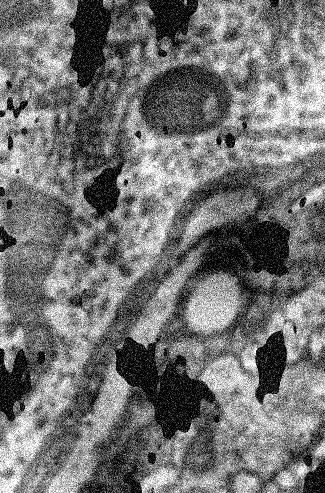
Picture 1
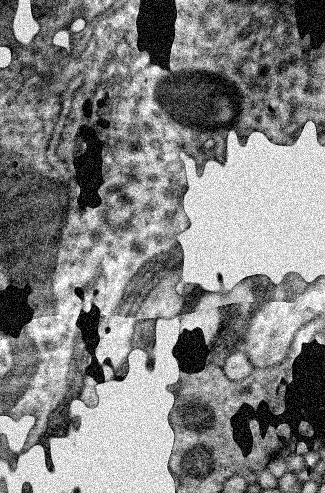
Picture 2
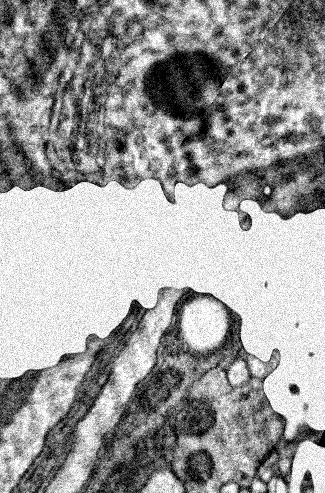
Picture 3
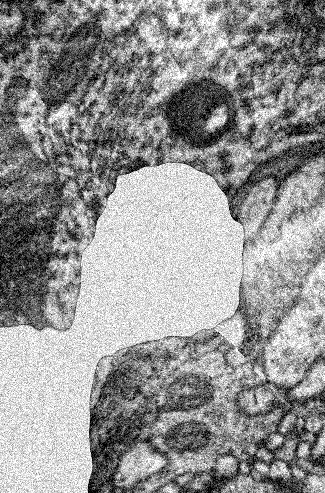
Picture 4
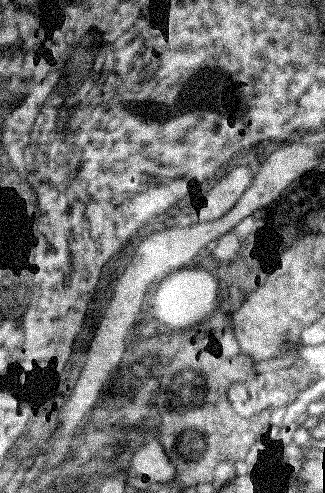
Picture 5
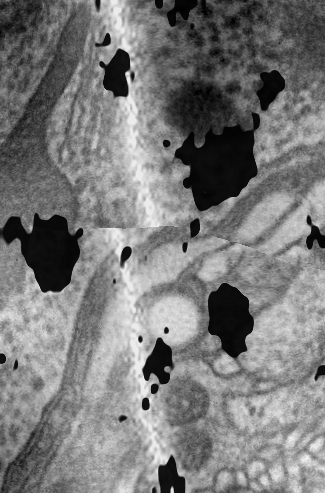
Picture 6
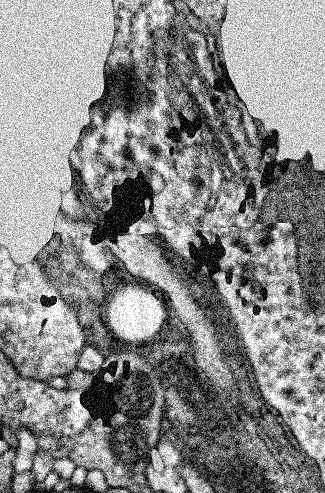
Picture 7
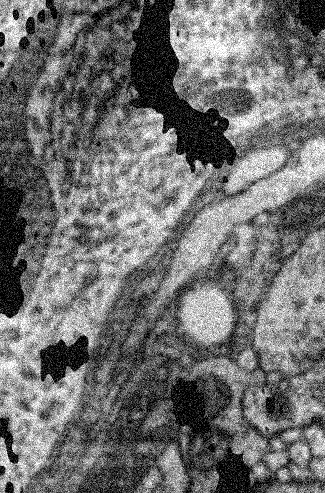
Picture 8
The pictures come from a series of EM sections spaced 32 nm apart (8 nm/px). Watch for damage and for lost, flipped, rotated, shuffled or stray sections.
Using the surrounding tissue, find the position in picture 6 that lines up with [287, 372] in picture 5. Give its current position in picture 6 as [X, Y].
[299, 388]

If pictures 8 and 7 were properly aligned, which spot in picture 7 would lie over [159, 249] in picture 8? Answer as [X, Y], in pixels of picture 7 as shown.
[181, 258]

